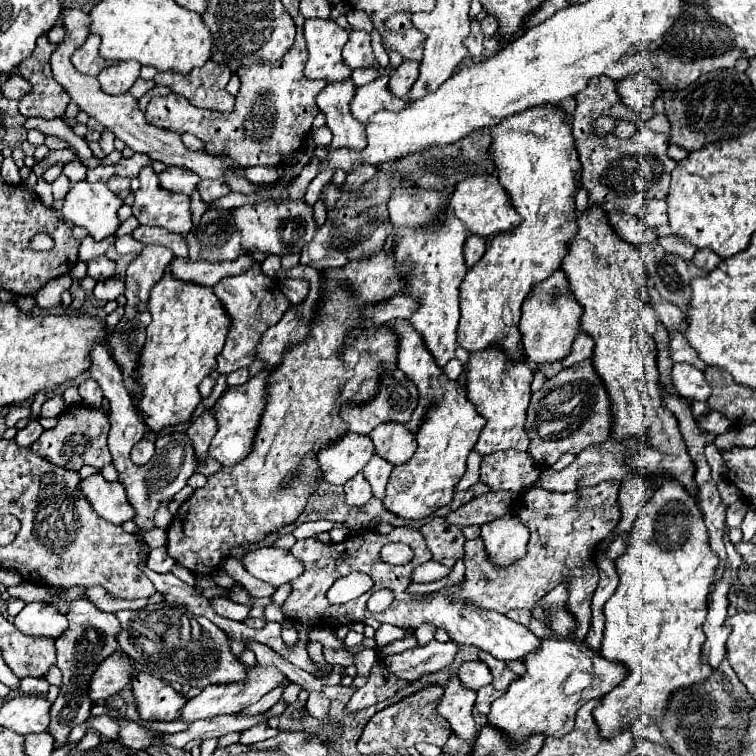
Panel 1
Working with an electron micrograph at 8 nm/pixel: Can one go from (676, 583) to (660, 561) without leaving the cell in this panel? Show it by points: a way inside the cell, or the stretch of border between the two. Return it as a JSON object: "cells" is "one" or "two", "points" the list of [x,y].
{"cells":"one","points":[[669,572]]}

